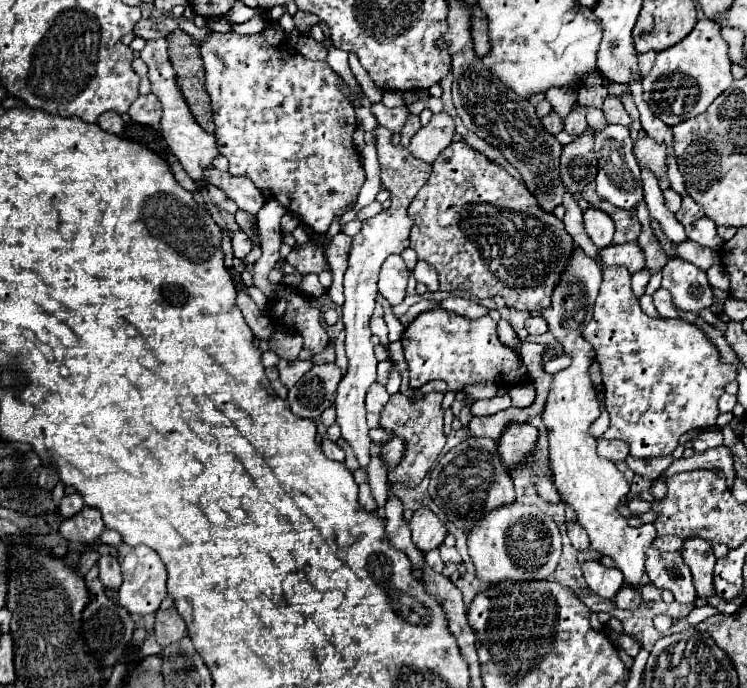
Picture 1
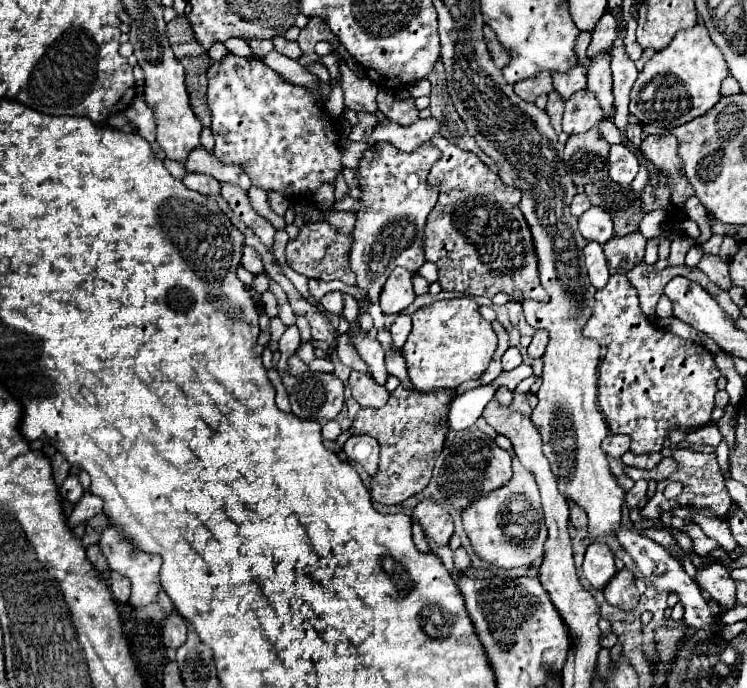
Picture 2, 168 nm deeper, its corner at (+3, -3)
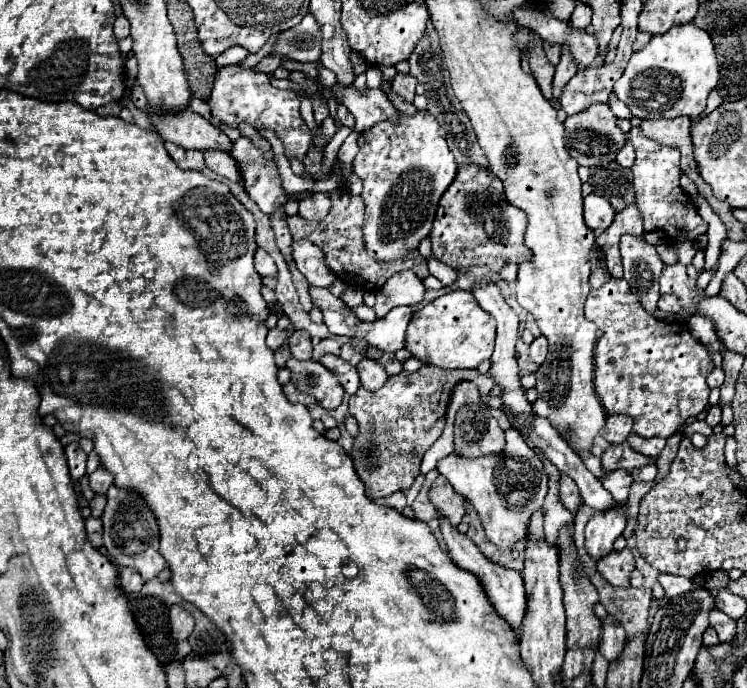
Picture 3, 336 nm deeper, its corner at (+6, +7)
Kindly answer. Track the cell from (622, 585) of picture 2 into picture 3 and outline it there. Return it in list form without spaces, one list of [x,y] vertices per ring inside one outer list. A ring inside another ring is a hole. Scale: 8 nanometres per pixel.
[[[628,549],[616,553],[612,551],[608,557],[602,557],[598,563],[598,573],[616,589],[628,589],[630,587],[630,573],[636,569],[634,557]]]

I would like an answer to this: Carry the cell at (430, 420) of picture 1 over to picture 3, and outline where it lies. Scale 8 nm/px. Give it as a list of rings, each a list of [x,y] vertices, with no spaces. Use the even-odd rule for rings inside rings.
[[[424,365],[416,373],[402,371],[398,375],[390,375],[386,385],[378,391],[358,389],[358,393],[350,397],[348,413],[360,425],[360,435],[354,439],[350,457],[354,459],[356,473],[362,479],[370,499],[388,497],[396,491],[408,489],[414,483],[420,475],[424,453],[444,429],[450,393],[460,381],[474,381],[480,395],[488,395],[492,391],[492,381],[488,381],[488,375],[480,375],[476,369],[454,371]]]

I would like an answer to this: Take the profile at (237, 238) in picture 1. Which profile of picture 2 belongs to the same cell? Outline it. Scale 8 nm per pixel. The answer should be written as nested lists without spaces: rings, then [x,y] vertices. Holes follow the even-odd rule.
[[[243,247],[243,267],[247,271],[251,271],[253,275],[263,273],[263,261],[261,261],[259,253],[253,247]]]

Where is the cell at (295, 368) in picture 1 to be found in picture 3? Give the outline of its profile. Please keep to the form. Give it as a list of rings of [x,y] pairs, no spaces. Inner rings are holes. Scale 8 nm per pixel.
[[[294,331],[294,335],[288,341],[292,357],[306,361],[312,359],[312,345],[310,345],[310,333],[308,331]]]

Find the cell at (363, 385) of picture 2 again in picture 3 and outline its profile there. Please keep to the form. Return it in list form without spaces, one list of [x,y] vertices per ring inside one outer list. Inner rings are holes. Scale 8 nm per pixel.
[[[362,359],[362,361],[356,365],[356,371],[358,371],[358,375],[360,375],[360,385],[362,385],[364,389],[368,389],[368,391],[378,391],[378,389],[386,383],[386,379],[388,379],[384,367],[378,365],[378,363],[372,361],[372,359]]]

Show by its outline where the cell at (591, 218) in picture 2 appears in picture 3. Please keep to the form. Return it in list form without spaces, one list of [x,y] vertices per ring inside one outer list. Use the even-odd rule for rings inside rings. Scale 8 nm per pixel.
[[[588,195],[584,197],[584,221],[592,231],[602,233],[608,229],[614,221],[614,209],[608,203],[608,199],[598,197],[598,195]]]

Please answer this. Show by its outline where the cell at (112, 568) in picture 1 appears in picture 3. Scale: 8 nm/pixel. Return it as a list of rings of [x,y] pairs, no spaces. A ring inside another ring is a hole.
[[[122,567],[120,569],[120,575],[118,575],[118,585],[124,593],[138,593],[142,589],[142,581],[140,581],[140,575],[130,569],[130,567]]]

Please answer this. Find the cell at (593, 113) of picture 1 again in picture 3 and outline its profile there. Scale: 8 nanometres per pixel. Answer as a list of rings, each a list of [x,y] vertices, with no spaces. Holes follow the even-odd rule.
[[[632,127],[628,133],[624,133],[624,137],[636,149],[632,179],[636,191],[636,207],[644,219],[644,231],[664,231],[670,241],[676,241],[676,235],[694,241],[700,233],[706,231],[706,223],[680,186],[680,151],[644,137],[638,127]]]

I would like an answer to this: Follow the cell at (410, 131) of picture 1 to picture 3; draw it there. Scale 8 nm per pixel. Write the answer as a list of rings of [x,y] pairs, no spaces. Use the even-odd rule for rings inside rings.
[[[396,75],[394,81],[392,81],[392,91],[404,99],[406,103],[412,103],[414,101],[414,89],[416,89],[416,79],[412,75]]]

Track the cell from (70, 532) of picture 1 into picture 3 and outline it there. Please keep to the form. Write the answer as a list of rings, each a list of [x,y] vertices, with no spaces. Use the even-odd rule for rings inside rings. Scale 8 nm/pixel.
[[[96,469],[90,477],[88,477],[88,483],[90,483],[90,489],[96,493],[96,495],[102,495],[108,491],[108,487],[112,485],[112,475],[110,473],[104,473],[104,469]]]

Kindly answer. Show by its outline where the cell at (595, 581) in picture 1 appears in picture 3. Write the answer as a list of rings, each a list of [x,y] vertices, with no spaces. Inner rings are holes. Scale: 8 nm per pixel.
[[[620,503],[620,513],[598,513],[586,525],[586,551],[594,561],[600,561],[612,551],[614,541],[626,527],[626,505]]]

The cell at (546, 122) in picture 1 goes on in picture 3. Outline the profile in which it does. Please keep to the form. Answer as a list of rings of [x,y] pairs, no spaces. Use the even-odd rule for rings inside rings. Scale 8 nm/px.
[[[564,51],[562,57],[560,57],[560,63],[556,65],[556,73],[554,73],[554,81],[552,81],[552,95],[554,95],[554,99],[560,97],[564,85],[576,75],[576,71],[578,71],[578,67],[570,59],[568,51]]]

